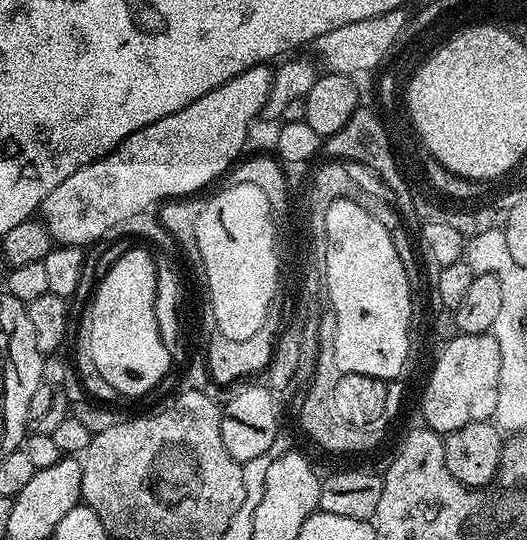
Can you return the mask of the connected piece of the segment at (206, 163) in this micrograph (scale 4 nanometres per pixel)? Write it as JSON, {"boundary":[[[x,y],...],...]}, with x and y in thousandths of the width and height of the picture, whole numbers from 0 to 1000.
{"boundary":[[[509,119],[476,124],[431,154],[393,169],[393,176],[347,198],[347,206],[332,206],[332,213],[317,213],[256,243],[180,302],[150,309],[142,324],[127,324],[127,331],[120,331],[120,339],[112,339],[112,346],[104,346],[104,354],[78,372],[74,389],[76,407],[85,411],[102,448],[108,454],[169,457],[205,424],[220,426],[237,409],[277,393],[285,385],[281,380],[296,381],[315,369],[351,369],[374,361],[387,343],[400,341],[419,319],[421,326],[459,289],[457,274],[472,254],[472,230],[486,209],[501,204],[516,152],[518,128]]]}

